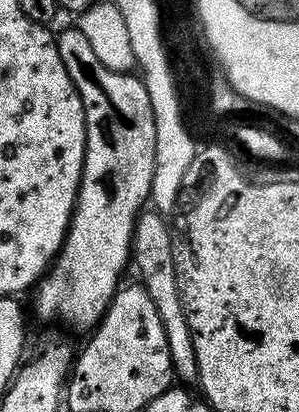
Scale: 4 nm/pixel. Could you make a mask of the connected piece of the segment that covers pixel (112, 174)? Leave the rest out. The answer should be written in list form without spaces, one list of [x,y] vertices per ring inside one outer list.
[[[71,24],[68,30],[58,31],[57,41],[61,52],[61,64],[73,80],[73,88],[81,96],[87,121],[87,139],[83,157],[83,175],[79,181],[79,194],[75,198],[75,210],[71,223],[63,237],[63,246],[55,256],[46,274],[34,287],[35,314],[39,318],[60,318],[84,332],[99,325],[103,313],[111,303],[111,297],[121,285],[119,277],[129,266],[131,238],[135,235],[135,221],[139,219],[151,196],[153,164],[155,163],[155,141],[157,128],[153,120],[153,104],[149,104],[149,92],[142,77],[122,70],[110,70],[97,60],[89,40],[81,36],[78,25]]]

